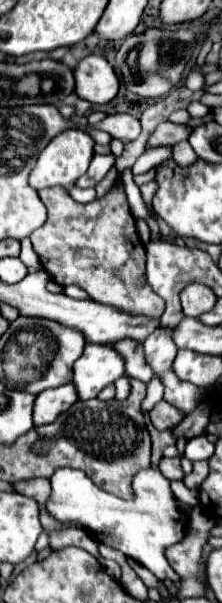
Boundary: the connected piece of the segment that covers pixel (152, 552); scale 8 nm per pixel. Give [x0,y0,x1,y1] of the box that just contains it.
[47,467,187,581]

